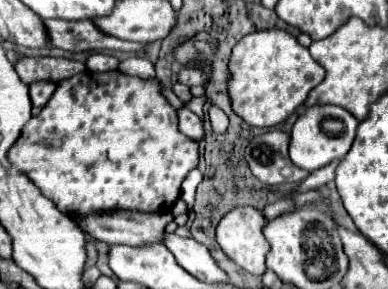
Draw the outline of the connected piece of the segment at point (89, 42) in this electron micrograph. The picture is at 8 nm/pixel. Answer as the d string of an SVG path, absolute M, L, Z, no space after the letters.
M44 20L44 28L52 46L84 52L84 50L124 50L124 52L142 52L144 46L118 40L110 34L104 34L94 22L64 22L64 20Z

